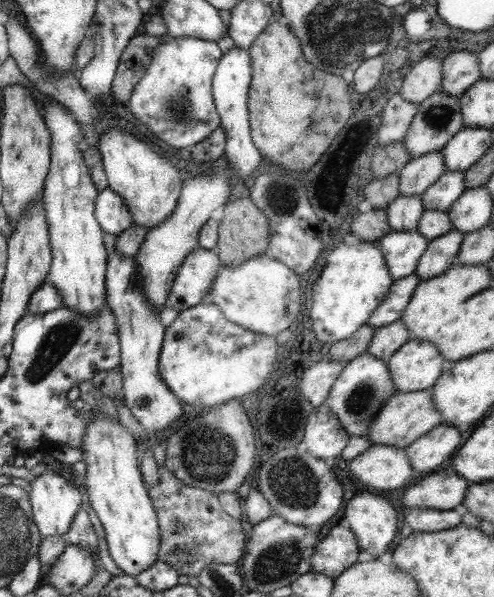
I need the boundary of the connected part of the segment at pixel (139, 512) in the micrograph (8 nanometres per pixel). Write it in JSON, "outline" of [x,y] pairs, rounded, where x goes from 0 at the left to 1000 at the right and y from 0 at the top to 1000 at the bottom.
{"outline":[[[178,683],[178,687],[184,702],[172,712],[172,729],[168,729],[168,759],[174,781],[170,817],[176,821],[178,832],[174,839],[209,881],[213,908],[225,936],[253,963],[273,968],[277,961],[316,941],[322,916],[318,868],[273,765],[273,750],[283,740],[269,735],[265,724],[245,714],[237,702],[221,698],[198,685]]]}

